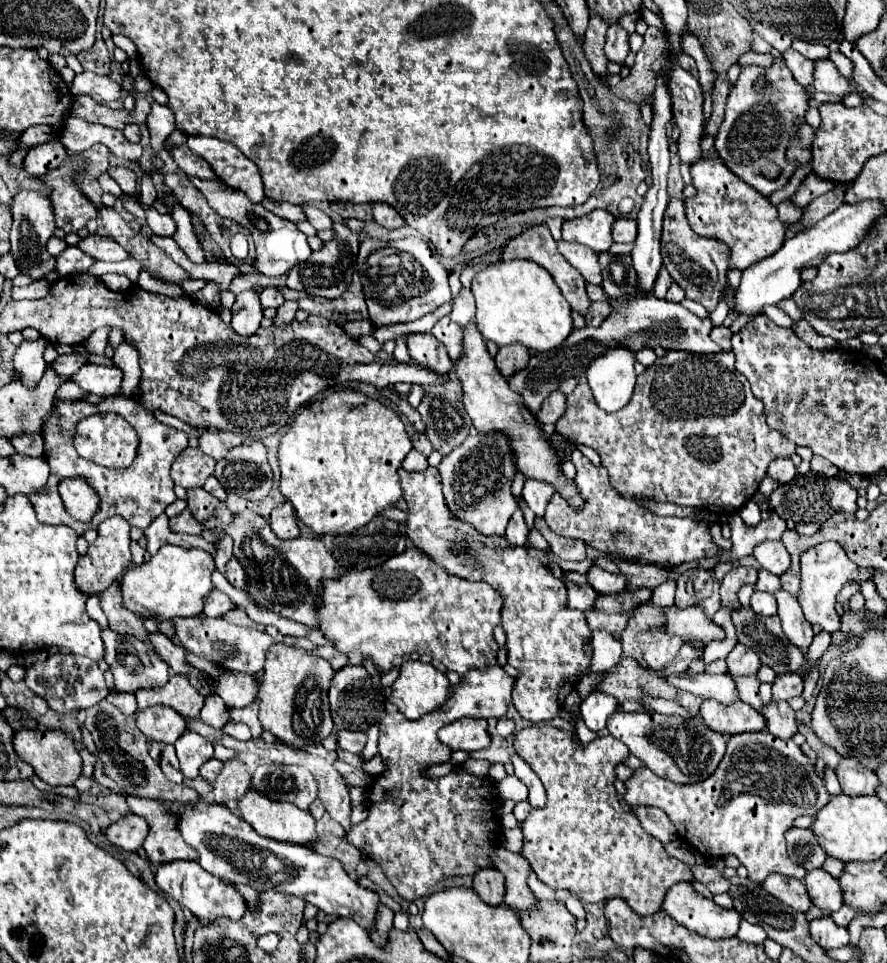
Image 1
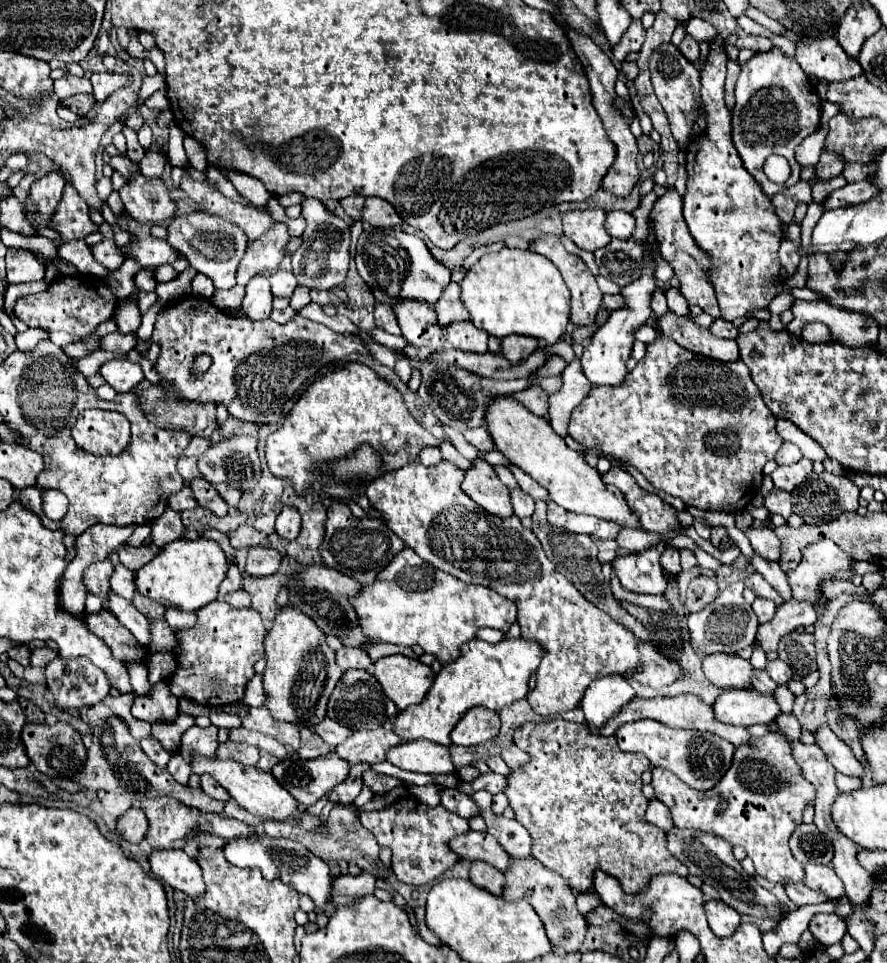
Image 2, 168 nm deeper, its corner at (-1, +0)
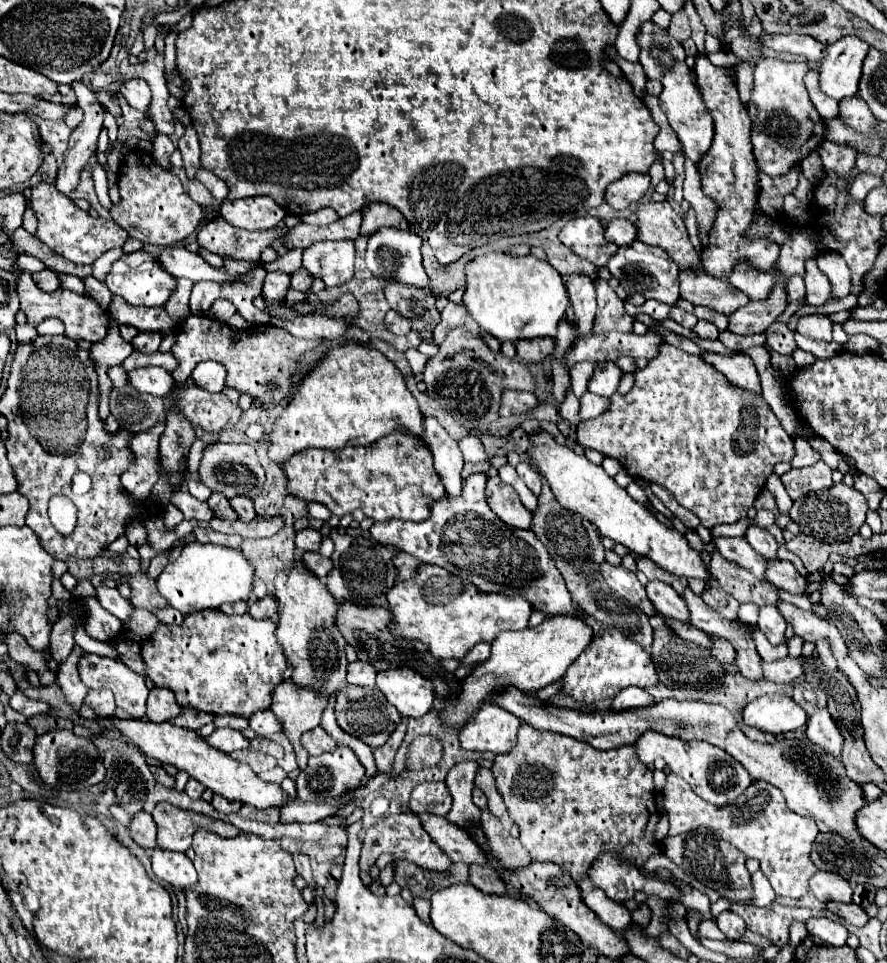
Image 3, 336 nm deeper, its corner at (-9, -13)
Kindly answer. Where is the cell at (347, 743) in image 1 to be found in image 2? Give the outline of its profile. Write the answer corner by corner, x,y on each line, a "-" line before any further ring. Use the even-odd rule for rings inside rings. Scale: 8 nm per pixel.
325,718
325,720
319,722
317,726
311,726
311,730
313,730
315,734
319,734
319,736
325,740
325,744
329,744
331,748
337,748
337,746
339,746
341,742
345,742
345,738
349,738
349,734
351,734
351,730
349,730
347,726
335,722
335,720
331,720
331,718

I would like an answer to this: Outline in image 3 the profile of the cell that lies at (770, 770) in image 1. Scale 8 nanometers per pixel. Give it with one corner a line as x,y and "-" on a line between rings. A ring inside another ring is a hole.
669,773
663,789
663,799
671,823
669,835
689,833
697,827
709,827
721,835
721,839
729,841
741,853
745,853
747,859
757,859
761,863
761,871
777,895
801,899
809,891
809,879
817,871
809,859
809,853
819,829
813,819
789,811
783,793
777,787
759,779
753,781
743,791
743,795
735,799
733,805
715,807
697,797
689,783
685,783
679,775

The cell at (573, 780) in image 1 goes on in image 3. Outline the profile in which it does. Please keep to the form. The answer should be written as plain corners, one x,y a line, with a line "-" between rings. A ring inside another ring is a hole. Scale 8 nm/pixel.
523,723
517,733
517,747
507,755
497,755
491,771
499,791
513,791
513,795
517,795
517,799
507,799
507,813
519,825
521,845
529,851
531,859
539,863
557,863
563,871
569,871
577,885
587,877
589,867
601,853
617,853
621,861
643,871
647,861
663,851
655,837
661,813
655,805
653,775
651,769
637,761
631,745
597,751
573,737
539,731
-
525,791
539,791
539,795
527,797

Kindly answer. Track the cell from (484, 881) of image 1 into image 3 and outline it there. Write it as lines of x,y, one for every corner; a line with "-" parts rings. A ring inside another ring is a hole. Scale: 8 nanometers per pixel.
471,865
471,885
487,895
505,895
507,887
499,879
499,873
491,865

